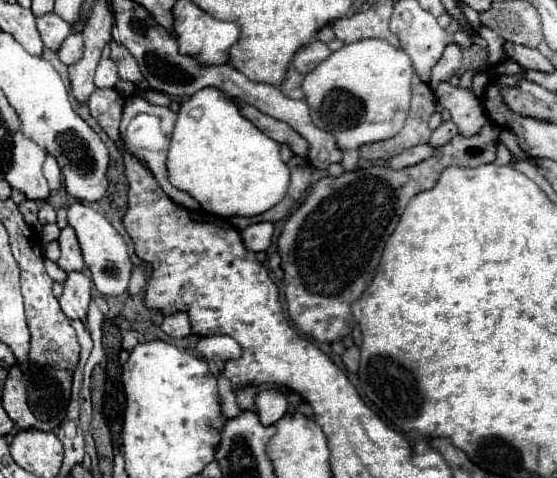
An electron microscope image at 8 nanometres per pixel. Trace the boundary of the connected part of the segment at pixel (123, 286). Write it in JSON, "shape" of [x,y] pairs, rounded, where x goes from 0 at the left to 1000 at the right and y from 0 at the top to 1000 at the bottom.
{"shape":[[[131,425],[124,437],[124,471],[135,479],[138,500],[145,508],[145,525],[149,525],[149,542],[163,563],[163,579],[167,592],[178,609],[185,609],[185,617],[217,617],[228,609],[232,600],[232,579],[235,579],[235,542],[232,542],[232,521],[224,500],[210,487],[210,479],[185,454],[178,450],[167,433],[160,433],[156,425]]]}

